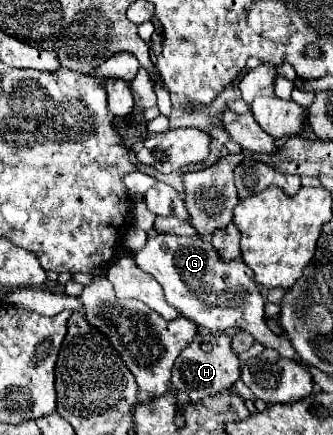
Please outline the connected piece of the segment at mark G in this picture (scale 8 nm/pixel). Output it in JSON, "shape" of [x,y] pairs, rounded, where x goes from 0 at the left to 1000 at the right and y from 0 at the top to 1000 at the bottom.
{"shape":[[[468,540],[462,549],[444,549],[426,572],[402,577],[402,605],[486,655],[505,697],[541,706],[547,724],[577,743],[673,766],[733,756],[793,798],[835,807],[859,825],[889,825],[889,807],[865,802],[871,784],[823,770],[799,747],[793,687],[775,674],[757,623],[733,614],[721,591],[703,595],[703,605],[661,605],[661,595],[649,595],[649,577],[637,577],[637,559],[601,549],[595,540]]]}

